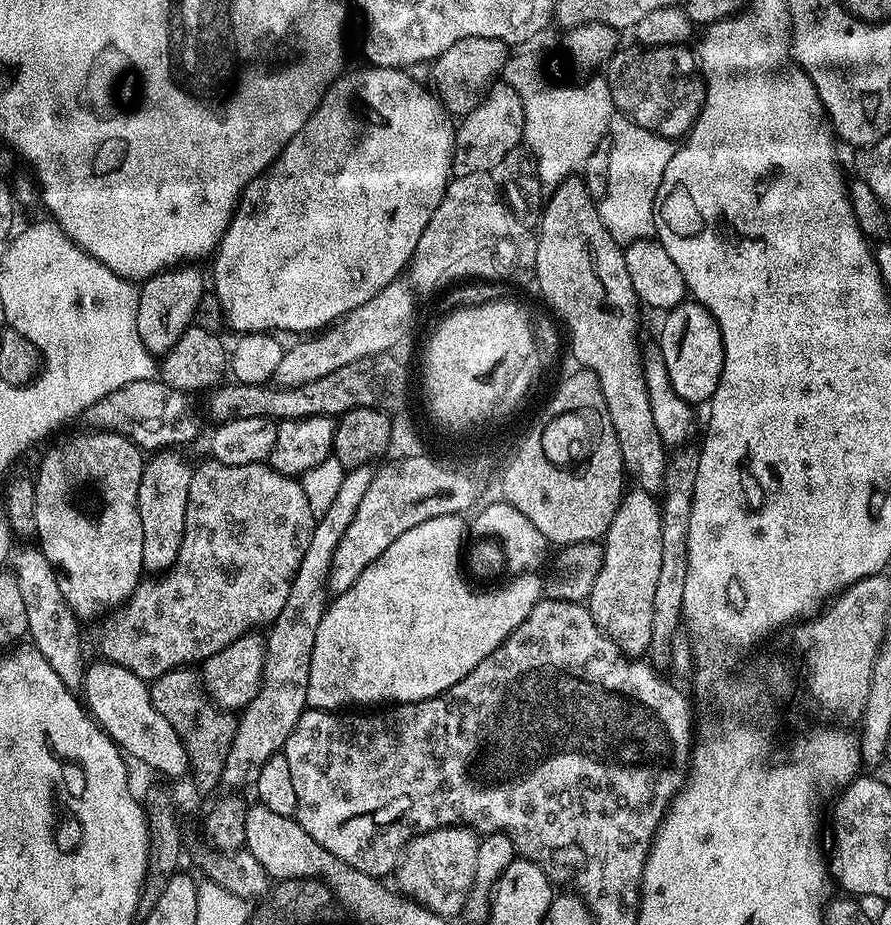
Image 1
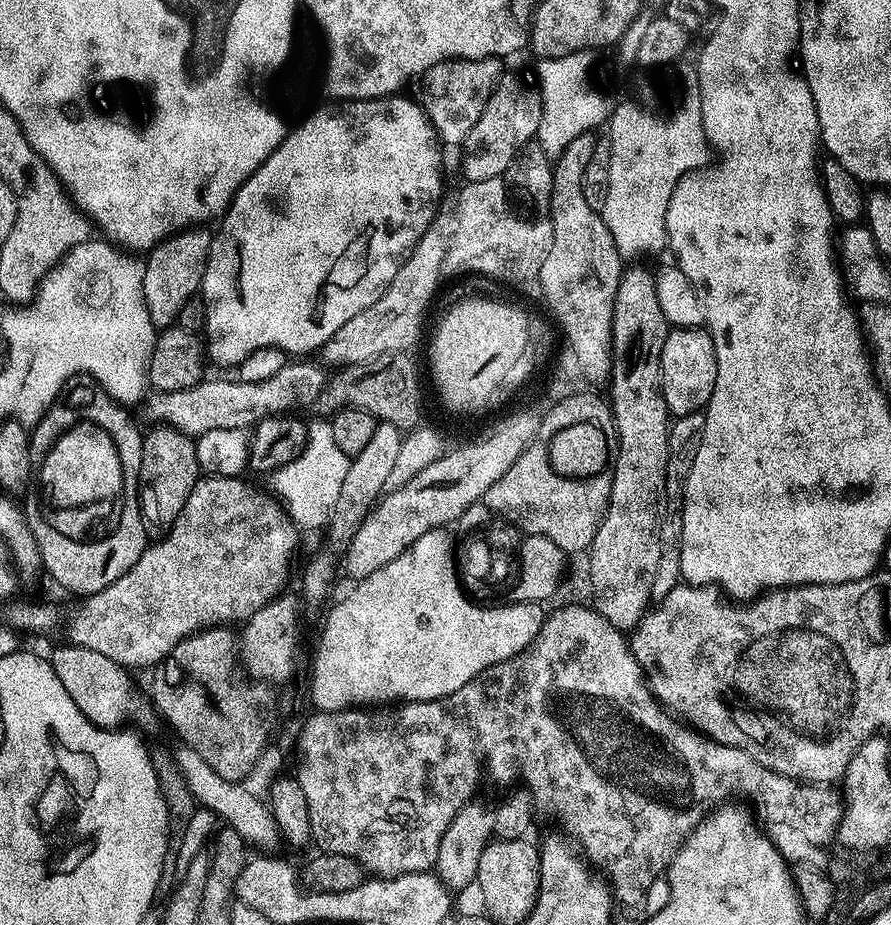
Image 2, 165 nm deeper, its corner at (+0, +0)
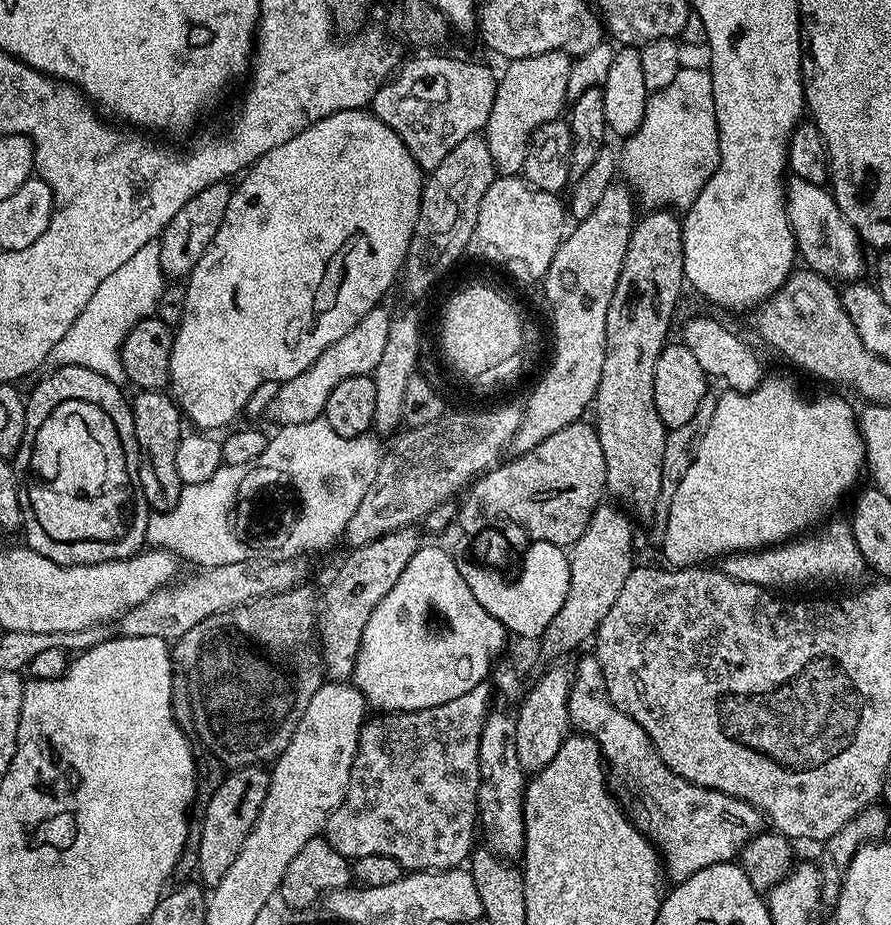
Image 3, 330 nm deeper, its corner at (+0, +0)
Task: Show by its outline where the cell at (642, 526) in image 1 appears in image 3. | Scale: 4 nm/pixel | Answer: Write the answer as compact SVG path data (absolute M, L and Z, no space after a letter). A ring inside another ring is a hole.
M648 210L637 219L622 262L622 274L618 274L618 286L614 286L614 298L610 298L610 310L606 310L606 362L602 362L602 378L594 401L594 427L598 442L602 442L602 454L606 454L607 495L613 496L611 499L623 505L637 521L651 521L658 490L662 490L662 450L666 450L668 432L654 406L654 370L669 339L680 291L686 288L683 230L681 217L672 210Z

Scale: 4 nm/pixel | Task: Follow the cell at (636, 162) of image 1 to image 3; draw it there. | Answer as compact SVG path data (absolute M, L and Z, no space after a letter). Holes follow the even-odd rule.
M681 66L678 74L674 74L674 82L670 82L670 86L649 95L641 125L623 144L624 149L621 147L618 152L618 168L628 187L632 189L635 199L648 210L688 209L720 164L720 127L714 110L711 71L707 67Z

